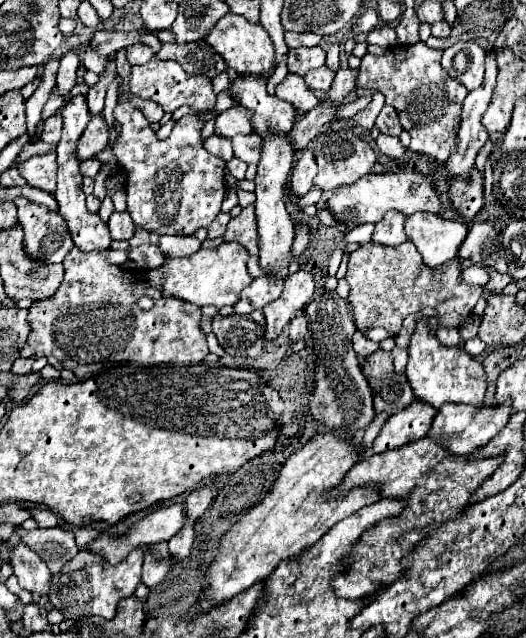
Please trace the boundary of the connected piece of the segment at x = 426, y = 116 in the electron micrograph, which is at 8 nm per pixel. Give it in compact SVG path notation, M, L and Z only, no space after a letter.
M423 41L415 45L395 45L381 57L367 53L361 59L357 75L359 87L381 91L385 103L397 109L403 129L411 133L409 151L429 155L437 163L445 163L453 147L457 147L461 107L467 95L467 89L441 67L441 53L443 51L431 49Z

